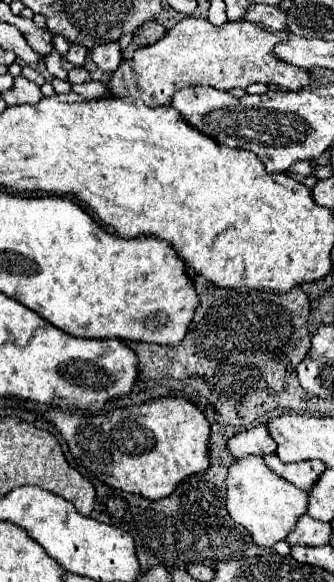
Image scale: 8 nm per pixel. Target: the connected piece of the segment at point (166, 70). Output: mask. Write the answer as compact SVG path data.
M186 17L160 41L140 47L134 51L132 59L124 59L106 81L106 87L116 97L142 99L150 107L170 105L176 91L192 85L208 85L220 91L230 91L234 87L244 89L252 83L276 85L286 91L308 87L308 71L296 69L294 65L284 65L272 57L272 45L276 45L276 41L284 41L286 35L288 31L268 33L266 29L246 21L228 21L220 27L214 27L206 19Z

